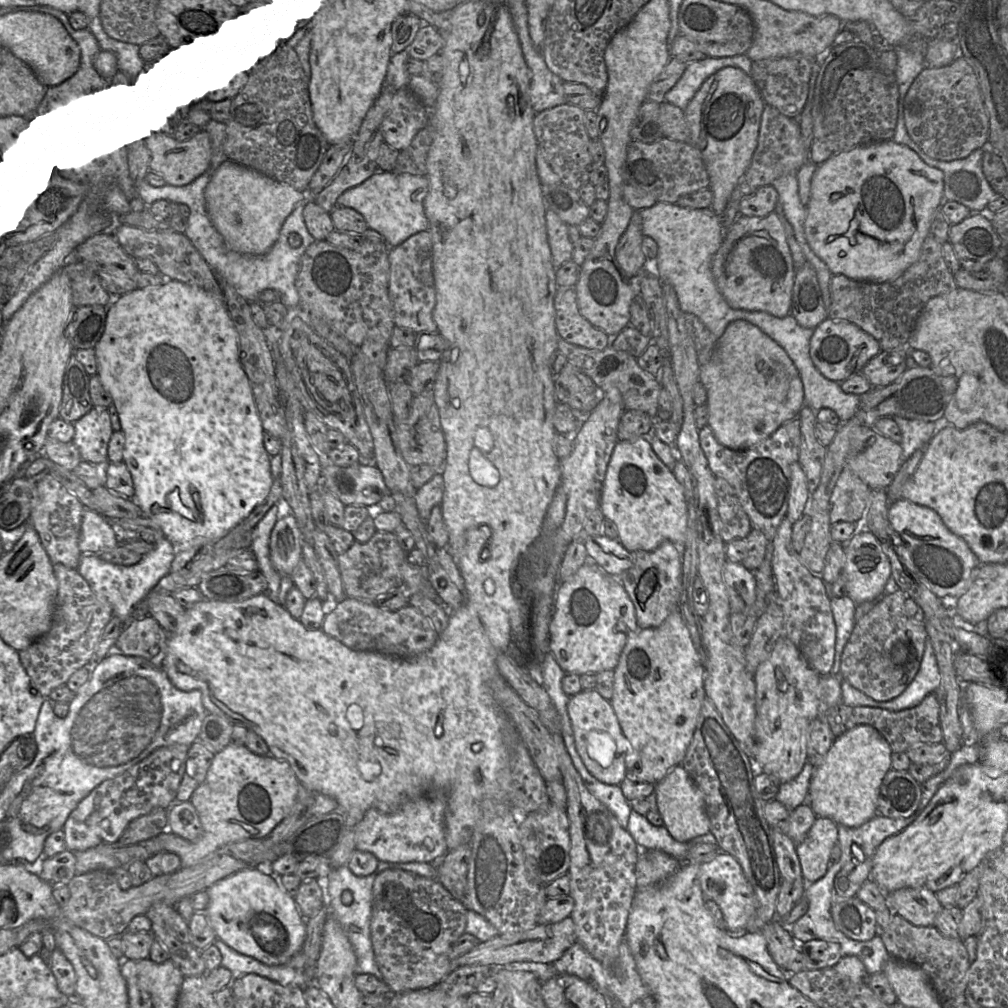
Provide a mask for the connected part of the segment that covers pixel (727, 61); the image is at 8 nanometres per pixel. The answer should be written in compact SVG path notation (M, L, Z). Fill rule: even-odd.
M746 54L731 57L704 57L687 63L684 73L677 83L665 94L664 101L685 110L702 83L718 70L736 67L750 75L752 61Z

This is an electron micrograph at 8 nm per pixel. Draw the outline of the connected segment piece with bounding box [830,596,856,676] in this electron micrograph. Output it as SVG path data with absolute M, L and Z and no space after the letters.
M848 596L831 597L831 611L836 627L835 656L830 674L840 676L840 660L855 626L856 604Z

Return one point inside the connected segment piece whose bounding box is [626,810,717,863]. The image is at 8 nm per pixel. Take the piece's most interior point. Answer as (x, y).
(646, 836)

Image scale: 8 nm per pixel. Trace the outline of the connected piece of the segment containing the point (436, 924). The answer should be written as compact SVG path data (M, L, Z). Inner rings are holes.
M401 869L381 872L373 884L370 935L375 961L389 991L392 994L401 994L428 989L446 978L453 971L451 947L465 933L466 923L467 909L438 879L430 879Z

